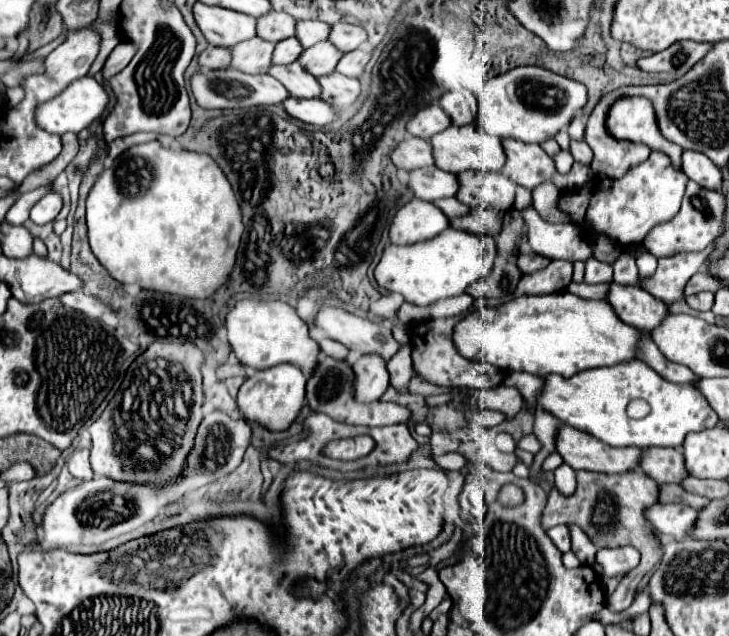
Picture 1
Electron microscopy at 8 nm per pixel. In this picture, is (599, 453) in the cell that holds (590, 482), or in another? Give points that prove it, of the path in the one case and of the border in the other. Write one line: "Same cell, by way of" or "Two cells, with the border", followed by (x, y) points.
Two cells, with the border (576, 471), (584, 470), (607, 474), (622, 474), (640, 469)

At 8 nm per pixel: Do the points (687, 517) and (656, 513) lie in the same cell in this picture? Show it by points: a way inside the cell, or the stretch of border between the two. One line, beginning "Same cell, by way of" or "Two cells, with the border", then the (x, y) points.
Same cell, by way of (671, 525)

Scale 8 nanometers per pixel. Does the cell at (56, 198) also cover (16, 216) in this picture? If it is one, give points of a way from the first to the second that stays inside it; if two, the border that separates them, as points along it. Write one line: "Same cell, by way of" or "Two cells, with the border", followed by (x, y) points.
Two cells, with the border (29, 220), (30, 209), (33, 207), (33, 204), (37, 202), (37, 200), (40, 200), (47, 193), (47, 189)

